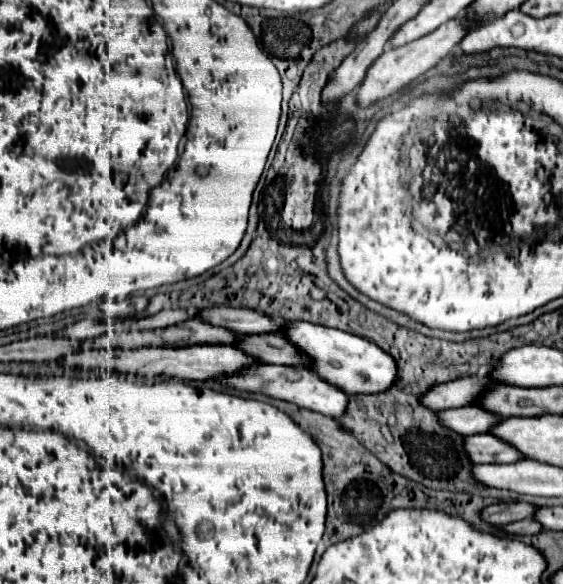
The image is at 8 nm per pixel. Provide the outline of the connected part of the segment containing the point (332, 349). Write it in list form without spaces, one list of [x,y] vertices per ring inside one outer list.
[[[287,322],[283,328],[283,336],[289,338],[291,344],[295,344],[301,352],[305,352],[315,360],[311,370],[315,370],[327,382],[339,386],[349,396],[377,394],[389,390],[399,380],[399,368],[393,356],[389,356],[377,344],[371,344],[369,340],[361,340],[361,336],[309,322]]]

